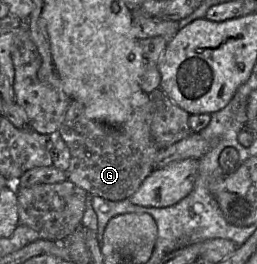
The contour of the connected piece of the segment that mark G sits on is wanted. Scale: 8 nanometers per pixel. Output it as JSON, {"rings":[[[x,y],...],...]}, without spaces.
{"rings":[[[146,93],[141,98],[141,105],[120,126],[109,126],[87,118],[83,105],[71,101],[57,133],[70,151],[70,164],[66,171],[69,181],[90,196],[110,201],[129,199],[155,170],[155,158],[160,149],[151,137],[151,120],[151,101]]]}

